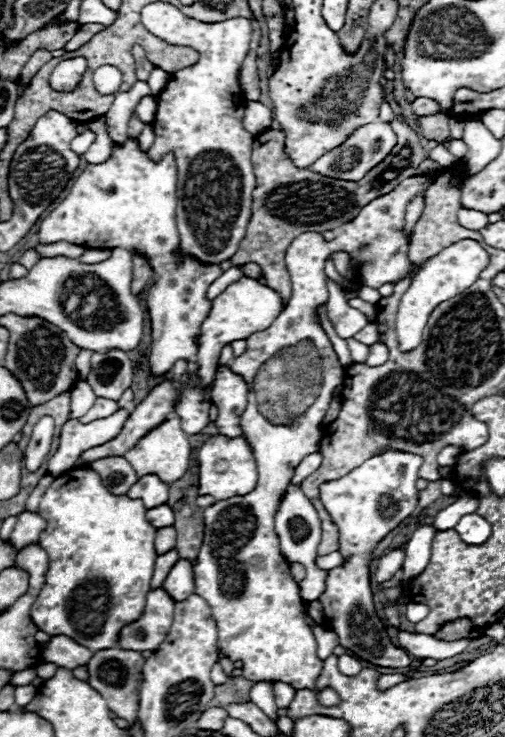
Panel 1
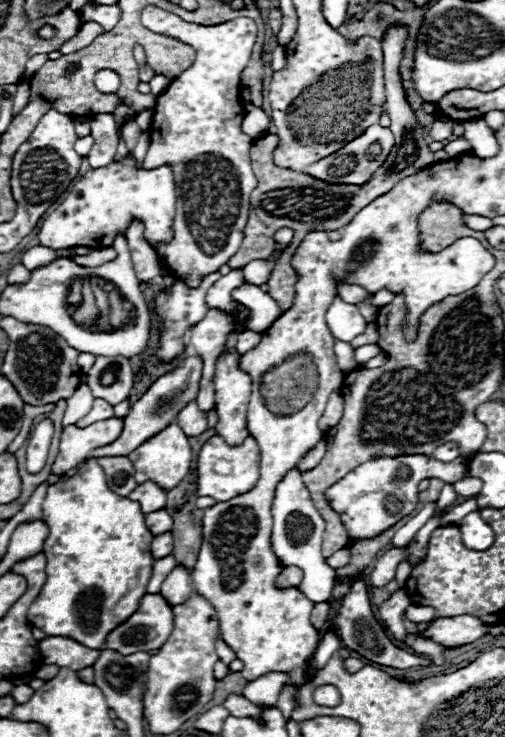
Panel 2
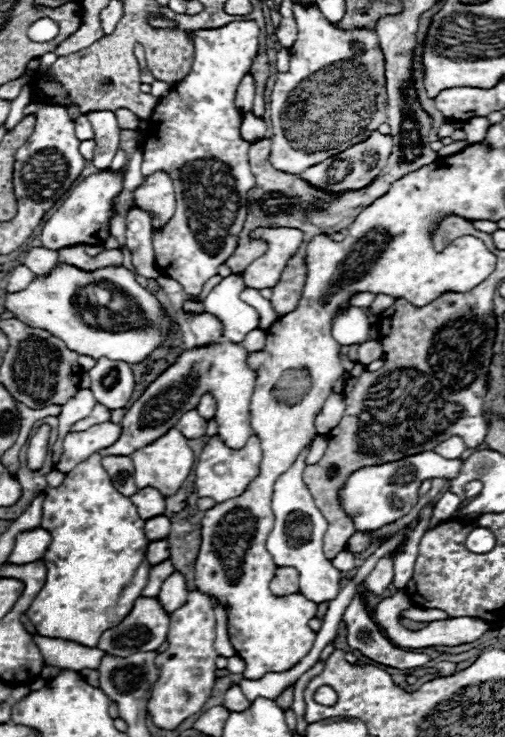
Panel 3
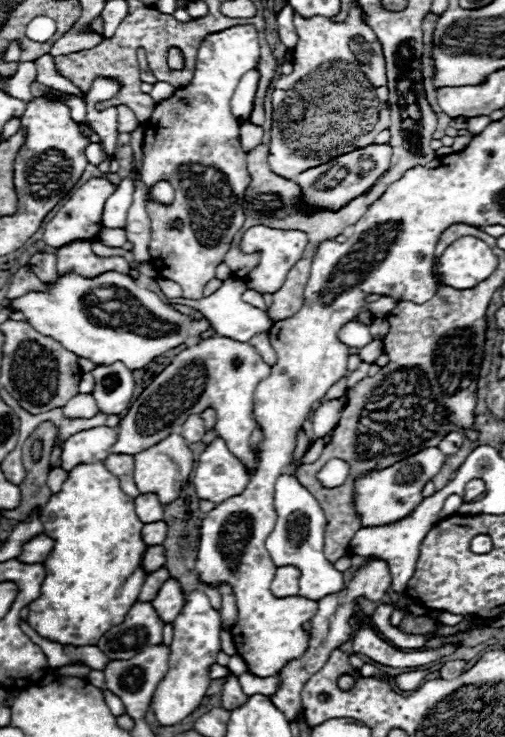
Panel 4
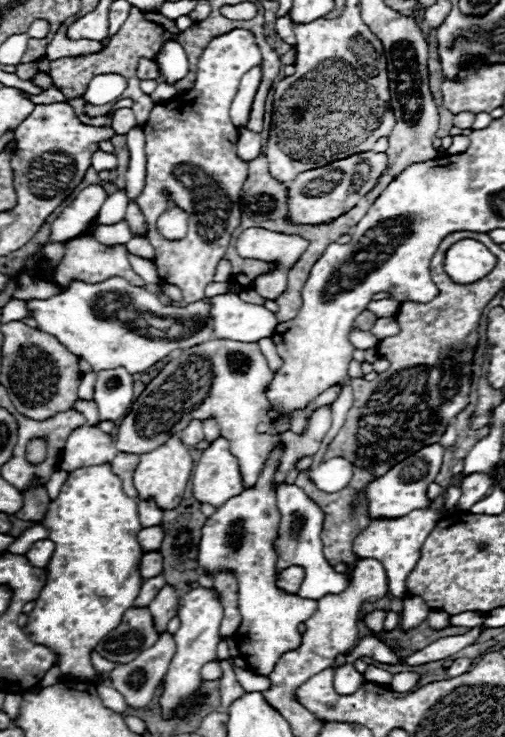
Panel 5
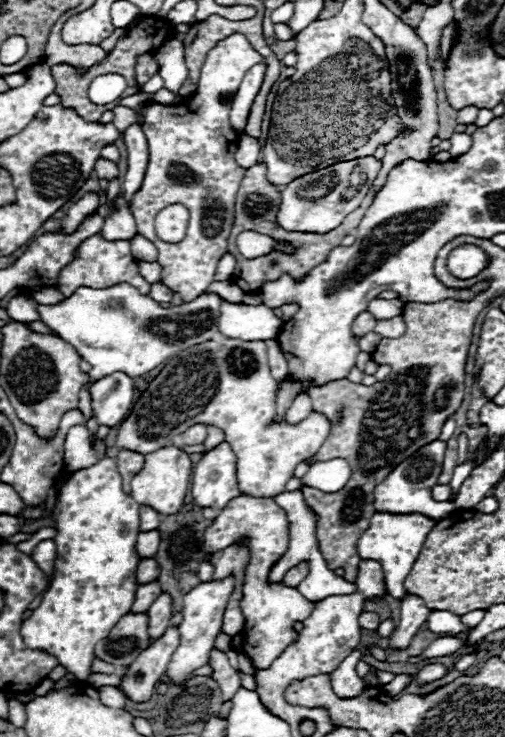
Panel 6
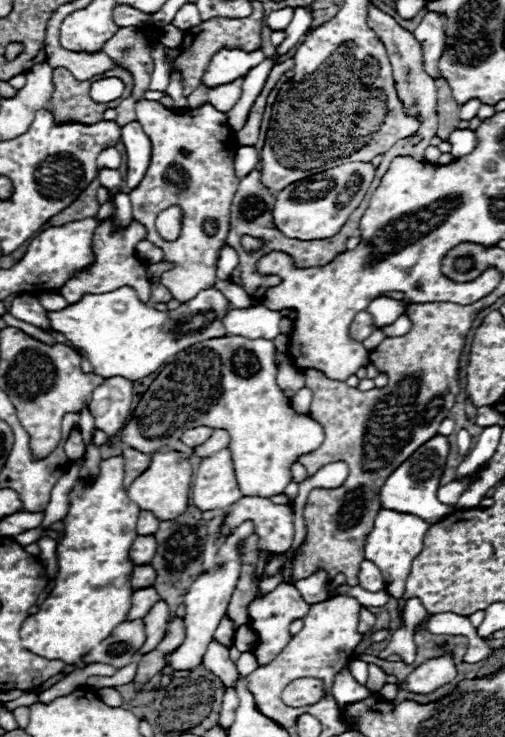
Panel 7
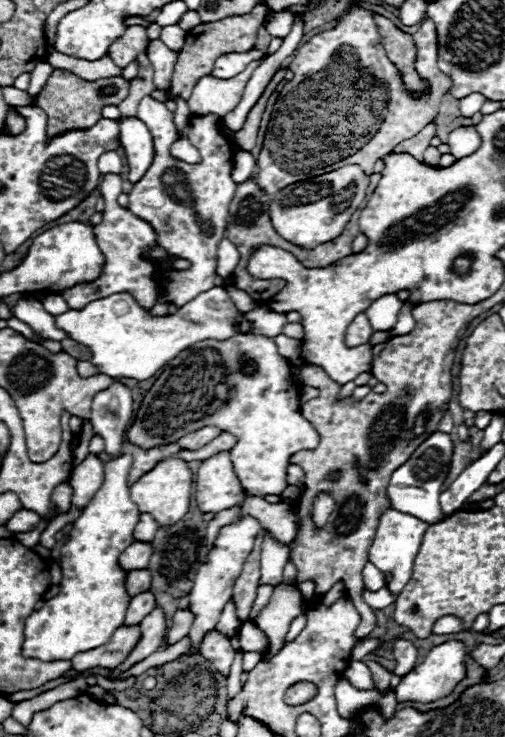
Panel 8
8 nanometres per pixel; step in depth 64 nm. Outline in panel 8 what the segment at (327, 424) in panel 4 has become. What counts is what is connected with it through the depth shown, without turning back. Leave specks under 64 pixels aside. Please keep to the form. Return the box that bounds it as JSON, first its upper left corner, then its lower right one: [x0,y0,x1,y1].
[126,334,320,496]

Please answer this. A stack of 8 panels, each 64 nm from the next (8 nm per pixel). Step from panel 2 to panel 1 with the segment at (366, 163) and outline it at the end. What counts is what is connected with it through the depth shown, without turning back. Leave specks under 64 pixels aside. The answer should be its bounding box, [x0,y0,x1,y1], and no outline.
[310,122,396,180]

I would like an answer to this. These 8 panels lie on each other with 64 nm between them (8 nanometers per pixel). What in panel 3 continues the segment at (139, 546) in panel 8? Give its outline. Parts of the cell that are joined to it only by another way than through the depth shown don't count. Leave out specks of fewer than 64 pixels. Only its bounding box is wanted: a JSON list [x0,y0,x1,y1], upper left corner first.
[146,516,170,540]

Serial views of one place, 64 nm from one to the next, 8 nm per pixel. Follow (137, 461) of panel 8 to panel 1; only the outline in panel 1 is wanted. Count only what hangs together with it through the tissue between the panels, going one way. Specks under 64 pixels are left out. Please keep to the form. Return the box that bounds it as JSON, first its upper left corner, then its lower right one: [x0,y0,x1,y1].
[90,456,138,494]

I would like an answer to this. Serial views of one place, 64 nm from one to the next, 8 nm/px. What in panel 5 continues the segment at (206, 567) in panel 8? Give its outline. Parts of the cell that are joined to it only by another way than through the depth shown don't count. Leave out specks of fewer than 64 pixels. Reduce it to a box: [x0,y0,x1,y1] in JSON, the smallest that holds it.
[160,588,222,718]

